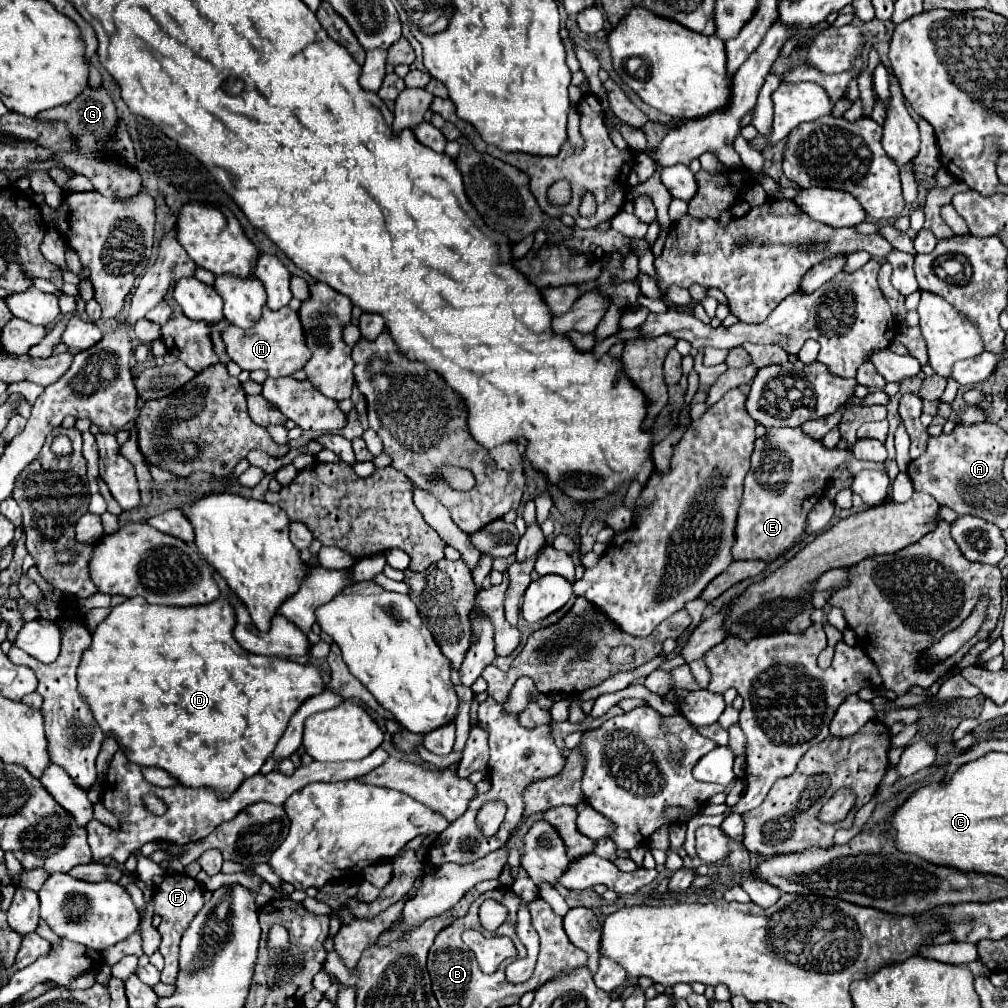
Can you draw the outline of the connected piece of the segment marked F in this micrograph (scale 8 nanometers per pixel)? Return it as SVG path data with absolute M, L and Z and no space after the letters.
M169 872L161 884L155 886L155 896L153 896L153 914L161 916L161 924L159 924L159 934L161 934L161 944L159 944L159 952L165 958L165 968L161 972L161 982L165 984L173 984L179 972L177 966L177 946L181 940L181 934L187 930L189 922L195 918L195 914L201 910L203 906L203 886L193 880L187 874L175 874Z

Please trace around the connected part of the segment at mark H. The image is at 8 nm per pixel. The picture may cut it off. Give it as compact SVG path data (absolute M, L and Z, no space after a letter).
M265 306L261 320L255 322L253 328L243 330L237 326L227 326L221 338L227 346L229 358L239 364L241 370L265 370L269 378L291 376L293 372L301 370L309 360L309 348L305 346L305 332L301 330L301 320L291 308L281 308L275 312Z

